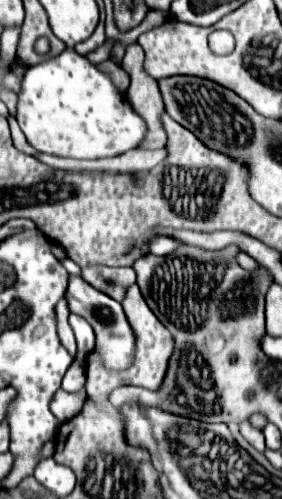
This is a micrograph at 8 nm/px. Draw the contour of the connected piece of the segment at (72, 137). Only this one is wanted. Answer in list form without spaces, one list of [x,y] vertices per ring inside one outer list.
[[[68,48],[60,56],[28,68],[28,72],[22,78],[22,88],[18,92],[16,120],[22,132],[26,134],[28,142],[38,152],[64,156],[64,158],[78,158],[78,160],[120,156],[136,148],[148,132],[144,118],[132,108],[126,94],[114,86],[112,78],[102,70],[98,70],[86,56],[80,56],[74,48]]]

